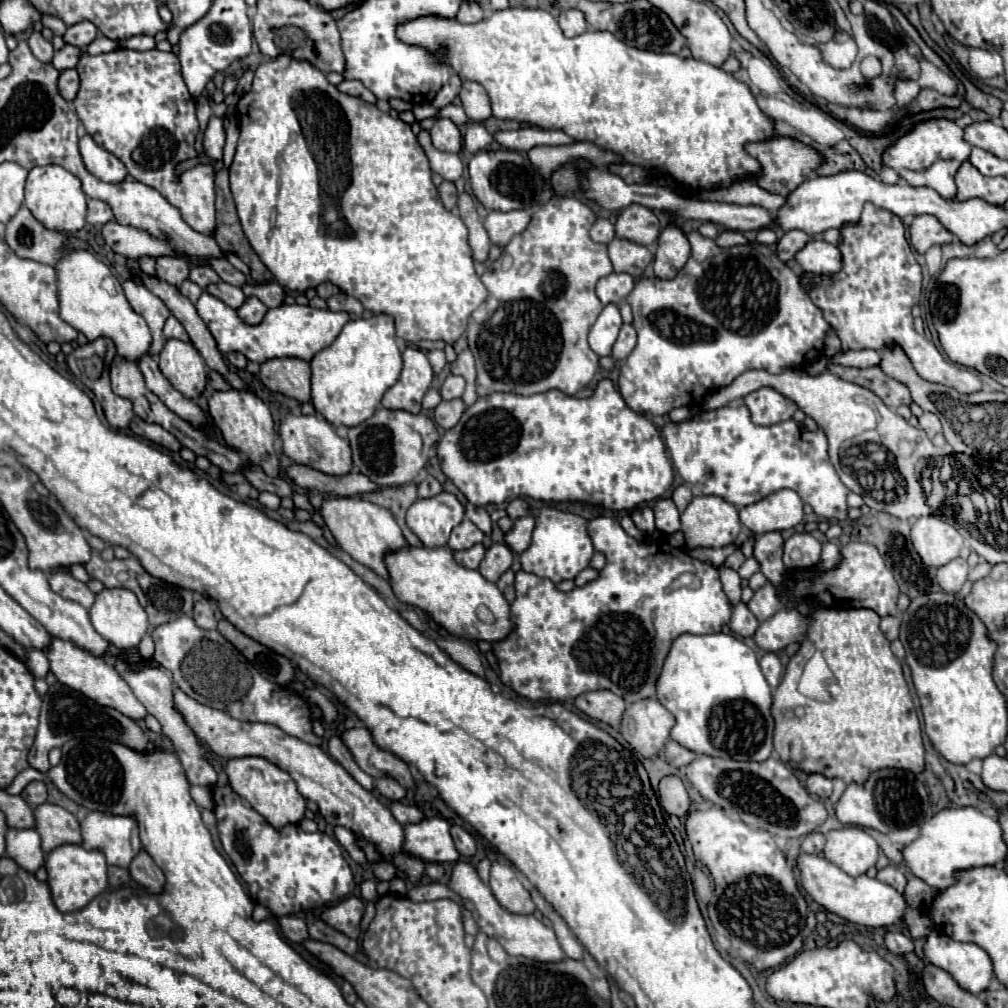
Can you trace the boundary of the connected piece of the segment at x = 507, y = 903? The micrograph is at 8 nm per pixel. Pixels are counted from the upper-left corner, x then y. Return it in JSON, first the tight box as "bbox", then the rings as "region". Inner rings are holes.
{"bbox":[490,862,536,914],"region":[[[492,862],[490,890],[500,906],[512,914],[534,914],[536,906],[518,874],[500,862]]]}

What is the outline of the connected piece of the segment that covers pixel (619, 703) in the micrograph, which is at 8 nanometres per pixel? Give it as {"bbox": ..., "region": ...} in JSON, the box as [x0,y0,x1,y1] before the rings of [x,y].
{"bbox":[576,690,626,728],"region":[[[596,690],[596,692],[580,694],[576,698],[576,708],[594,720],[610,724],[612,728],[620,728],[620,722],[626,710],[626,702],[614,692]]]}

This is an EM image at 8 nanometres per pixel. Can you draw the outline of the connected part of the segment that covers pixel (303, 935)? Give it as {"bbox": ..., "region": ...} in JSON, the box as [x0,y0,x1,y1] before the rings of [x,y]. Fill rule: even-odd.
{"bbox":[276,916,308,942],"region":[[[280,916],[276,918],[278,926],[282,930],[282,934],[290,940],[290,942],[304,942],[308,938],[308,926],[302,918],[296,916]]]}

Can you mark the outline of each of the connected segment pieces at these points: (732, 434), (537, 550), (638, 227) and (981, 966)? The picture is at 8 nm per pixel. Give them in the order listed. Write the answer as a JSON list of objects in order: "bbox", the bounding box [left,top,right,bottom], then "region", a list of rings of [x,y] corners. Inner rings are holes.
[{"bbox":[662,406,848,520],"region":[[[724,406],[718,410],[702,412],[694,418],[682,422],[668,422],[662,428],[666,446],[670,450],[672,464],[676,472],[684,478],[684,482],[696,486],[702,494],[720,496],[734,506],[750,506],[782,488],[790,488],[798,492],[804,504],[810,504],[814,512],[822,518],[830,520],[846,520],[848,518],[848,488],[842,484],[836,468],[828,458],[828,438],[822,428],[816,432],[800,426],[794,420],[784,420],[774,426],[758,426],[750,418],[748,406]]]},{"bbox":[520,506,594,584],"region":[[[544,506],[534,510],[536,528],[532,534],[532,544],[528,550],[520,554],[520,564],[524,572],[536,574],[540,578],[550,578],[554,584],[562,580],[574,580],[578,572],[588,568],[588,562],[594,554],[592,540],[586,532],[586,520],[576,514],[556,510],[552,506]]]},{"bbox":[616,204,660,246],"region":[[[630,204],[628,208],[622,210],[622,214],[616,220],[616,236],[642,246],[654,244],[658,234],[660,234],[658,218],[640,204]]]},{"bbox":[924,932,994,994],"region":[[[932,932],[926,938],[924,954],[930,964],[950,972],[970,994],[984,992],[994,976],[992,960],[980,946],[956,942],[942,932]]]}]

